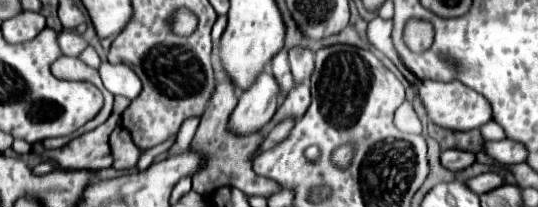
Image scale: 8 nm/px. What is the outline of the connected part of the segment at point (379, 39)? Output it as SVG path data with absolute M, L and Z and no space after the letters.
M376 16L368 24L368 40L370 40L372 46L376 46L378 50L382 50L396 64L396 68L404 74L404 78L408 76L408 80L414 80L414 74L410 70L406 70L406 64L402 62L400 54L394 48L394 42L392 42L392 26L394 26L392 20L384 20L384 18Z

